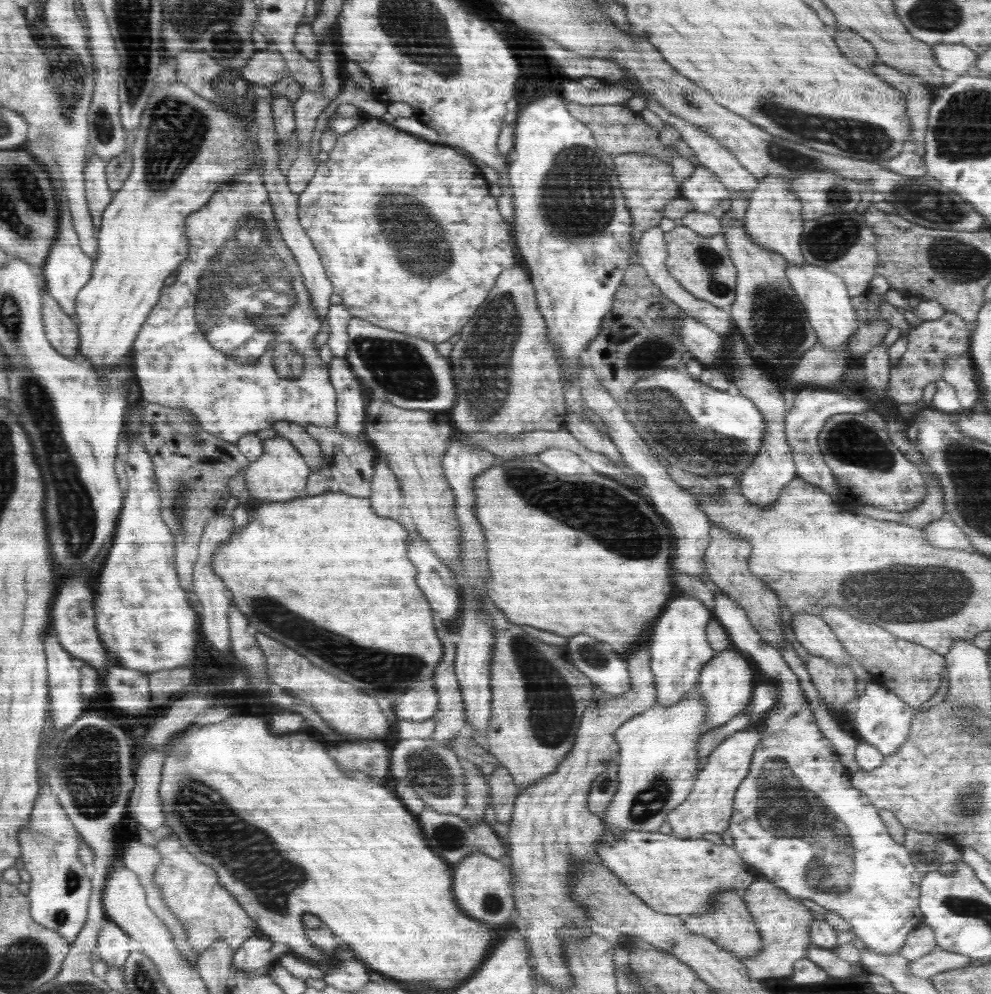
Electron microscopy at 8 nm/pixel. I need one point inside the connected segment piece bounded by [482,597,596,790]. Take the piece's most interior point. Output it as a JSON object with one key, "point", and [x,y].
{"point":[539,695]}

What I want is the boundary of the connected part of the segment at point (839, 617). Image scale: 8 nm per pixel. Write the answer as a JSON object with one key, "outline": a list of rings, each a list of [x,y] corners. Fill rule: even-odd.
{"outline":[[[824,608],[822,616],[825,624],[836,634],[847,653],[864,665],[864,669],[872,675],[873,682],[891,690],[900,700],[915,708],[930,700],[942,682],[942,671],[946,664],[942,655],[916,642],[894,637],[876,624],[860,622],[850,617],[848,612],[840,608]]]}

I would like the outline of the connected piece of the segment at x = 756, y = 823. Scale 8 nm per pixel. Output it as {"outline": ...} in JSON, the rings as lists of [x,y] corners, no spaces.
{"outline":[[[714,585],[714,606],[712,615],[716,618],[717,622],[725,629],[725,632],[729,636],[731,645],[735,650],[742,653],[748,660],[756,663],[756,666],[762,671],[762,677],[766,677],[776,685],[778,689],[777,703],[775,704],[764,718],[764,722],[760,725],[760,743],[753,754],[753,759],[750,765],[749,773],[746,778],[740,783],[740,786],[736,789],[733,813],[730,817],[728,828],[725,830],[726,834],[730,834],[734,840],[733,847],[737,850],[740,858],[752,869],[756,869],[760,876],[768,879],[768,881],[774,883],[778,888],[782,888],[789,896],[796,897],[798,899],[807,898],[813,900],[816,904],[822,906],[831,913],[838,914],[845,920],[845,927],[851,929],[857,938],[860,938],[864,942],[865,946],[875,950],[877,953],[892,954],[899,953],[903,942],[906,940],[907,934],[914,929],[922,926],[925,922],[923,913],[919,907],[919,884],[923,876],[914,868],[913,860],[907,848],[899,842],[896,842],[890,833],[887,831],[886,825],[878,814],[878,809],[868,800],[868,797],[857,788],[852,786],[850,782],[850,771],[846,769],[838,758],[830,740],[827,740],[818,725],[816,725],[816,719],[810,709],[809,701],[804,695],[804,691],[800,687],[798,677],[789,668],[786,662],[783,660],[780,650],[772,645],[762,642],[762,638],[756,634],[744,610],[734,602],[734,599],[728,598],[726,593],[723,593],[722,589],[718,589]]]}

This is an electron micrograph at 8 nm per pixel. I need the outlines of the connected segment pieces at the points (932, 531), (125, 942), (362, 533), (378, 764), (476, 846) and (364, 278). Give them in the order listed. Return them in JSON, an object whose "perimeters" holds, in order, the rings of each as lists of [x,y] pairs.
{"perimeters":[[[[950,518],[935,520],[922,530],[925,539],[932,546],[941,549],[973,550],[970,537],[966,536]]],[[[114,921],[106,922],[97,938],[101,960],[120,972],[134,946],[131,936],[128,936],[128,933]]],[[[340,490],[328,491],[316,496],[295,498],[281,503],[268,501],[250,513],[248,524],[237,533],[232,532],[230,538],[222,543],[213,554],[213,571],[222,577],[226,585],[226,593],[231,603],[238,607],[244,617],[250,618],[252,633],[270,634],[270,638],[278,638],[278,642],[287,647],[294,646],[298,654],[306,654],[306,659],[313,666],[322,666],[322,670],[330,670],[330,674],[338,674],[342,682],[350,682],[354,688],[362,692],[402,692],[416,687],[418,682],[435,676],[438,665],[444,655],[444,644],[435,623],[435,612],[425,592],[416,586],[414,576],[418,576],[417,565],[408,557],[409,533],[396,519],[384,518],[373,510],[370,498],[360,498],[346,494]]],[[[382,741],[348,742],[338,748],[336,762],[348,772],[364,772],[382,782],[391,768],[391,750]]],[[[428,808],[422,810],[419,817],[422,818],[422,826],[426,826],[426,838],[430,838],[430,846],[434,846],[434,850],[438,850],[438,854],[442,854],[442,858],[446,858],[447,862],[454,862],[455,866],[464,857],[476,852],[484,853],[498,861],[508,854],[508,842],[483,820],[470,824],[464,819],[464,816],[442,814]]],[[[366,120],[366,122],[362,123],[362,125],[358,126],[358,129],[350,131],[350,133],[346,133],[342,135],[342,137],[338,138],[334,149],[330,151],[328,154],[329,158],[326,161],[322,161],[317,165],[317,169],[315,175],[308,186],[306,186],[306,190],[299,194],[298,201],[298,210],[297,215],[300,221],[300,224],[304,227],[306,234],[310,237],[310,240],[313,242],[315,246],[315,250],[317,254],[320,256],[320,260],[322,266],[324,267],[326,276],[330,279],[330,282],[333,286],[334,294],[338,294],[341,296],[343,300],[343,304],[352,317],[361,318],[369,322],[370,324],[398,332],[404,332],[404,334],[409,334],[410,336],[416,336],[416,338],[421,338],[424,340],[428,340],[432,344],[440,344],[444,342],[444,340],[448,340],[450,336],[456,334],[468,320],[470,317],[476,312],[476,309],[484,299],[488,296],[488,293],[492,290],[492,287],[495,285],[496,279],[501,276],[505,270],[510,270],[512,267],[516,265],[516,259],[514,254],[512,254],[512,248],[510,248],[510,237],[511,234],[508,234],[508,226],[506,226],[506,221],[504,219],[504,215],[501,214],[499,208],[496,208],[496,202],[494,200],[494,196],[490,196],[488,194],[488,184],[486,184],[486,180],[482,178],[482,174],[480,174],[480,178],[478,178],[478,168],[468,160],[468,158],[464,158],[464,156],[460,156],[454,148],[446,148],[446,145],[440,144],[440,146],[436,146],[436,144],[430,144],[430,142],[424,142],[424,140],[420,140],[418,136],[412,136],[411,133],[408,132],[400,132],[400,130],[396,130],[396,128],[392,128],[392,126],[388,126],[388,124],[382,124],[382,120]]]]}

